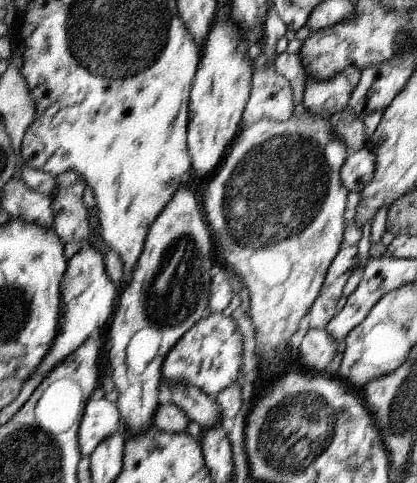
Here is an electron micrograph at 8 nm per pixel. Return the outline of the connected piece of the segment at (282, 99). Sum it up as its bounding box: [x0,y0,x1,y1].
[242,55,293,128]

